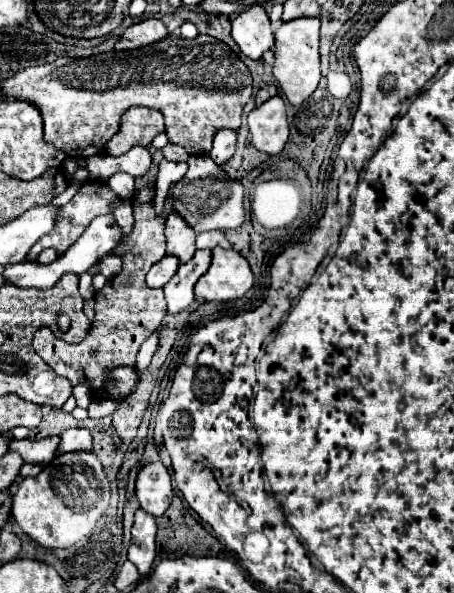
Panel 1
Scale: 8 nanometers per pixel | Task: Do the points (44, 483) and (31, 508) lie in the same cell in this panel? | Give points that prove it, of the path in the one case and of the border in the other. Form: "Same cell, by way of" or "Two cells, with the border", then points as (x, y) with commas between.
Same cell, by way of (36, 497)

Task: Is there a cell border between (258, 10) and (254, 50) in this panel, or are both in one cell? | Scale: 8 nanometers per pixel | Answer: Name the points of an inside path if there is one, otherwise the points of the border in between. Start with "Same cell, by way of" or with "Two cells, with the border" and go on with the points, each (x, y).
Same cell, by way of (252, 40)

